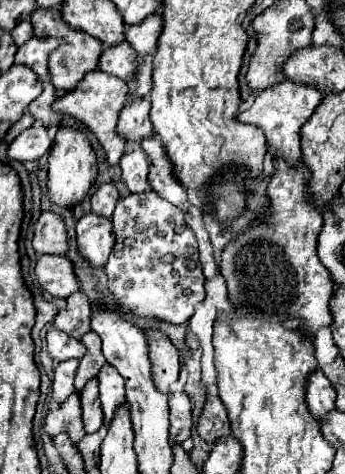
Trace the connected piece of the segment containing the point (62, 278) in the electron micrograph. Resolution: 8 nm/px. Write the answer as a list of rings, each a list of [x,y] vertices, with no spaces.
[[[41,255],[35,273],[41,287],[53,297],[67,299],[71,293],[79,291],[79,281],[73,273],[73,263],[65,255]]]

